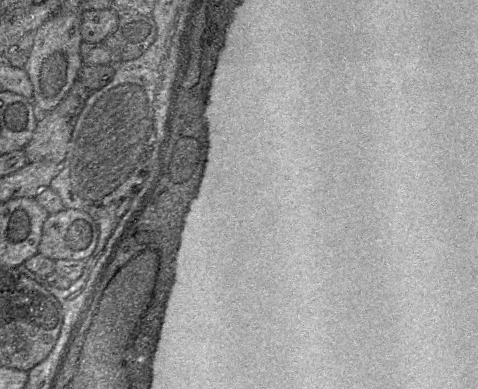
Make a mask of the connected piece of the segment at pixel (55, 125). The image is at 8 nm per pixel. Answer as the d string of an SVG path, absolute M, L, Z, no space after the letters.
M76 79L65 98L52 111L45 115L40 115L40 120L36 124L33 137L24 148L29 163L50 161L61 164L64 162L77 118L90 93Z

